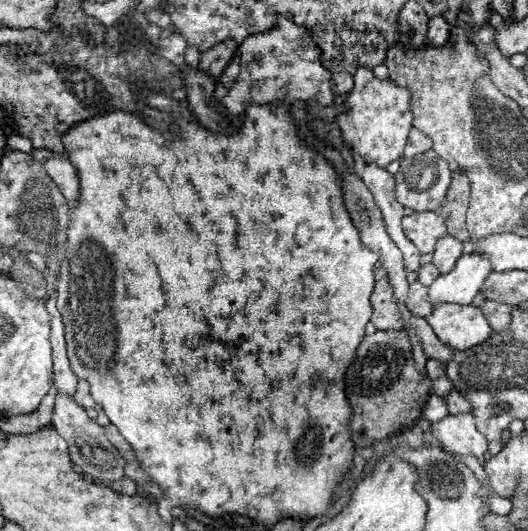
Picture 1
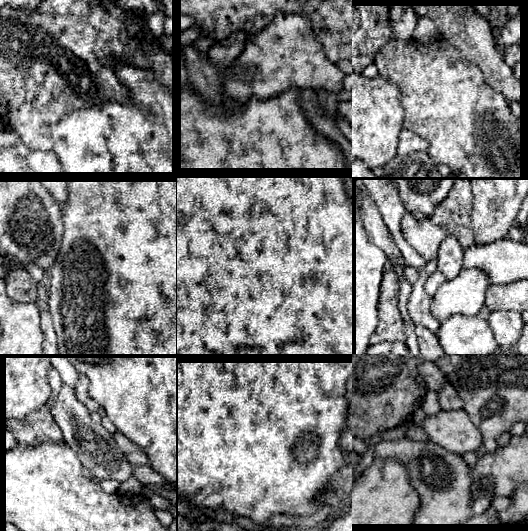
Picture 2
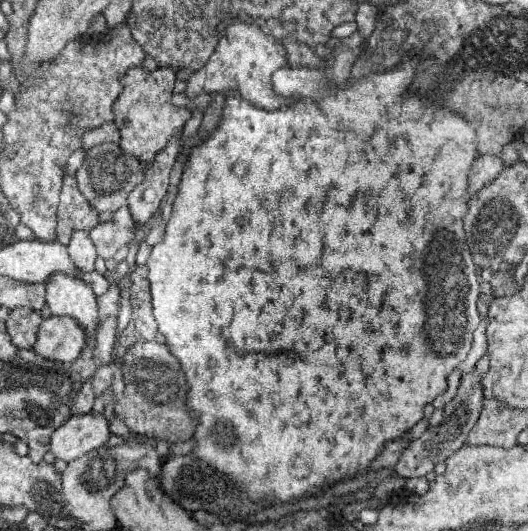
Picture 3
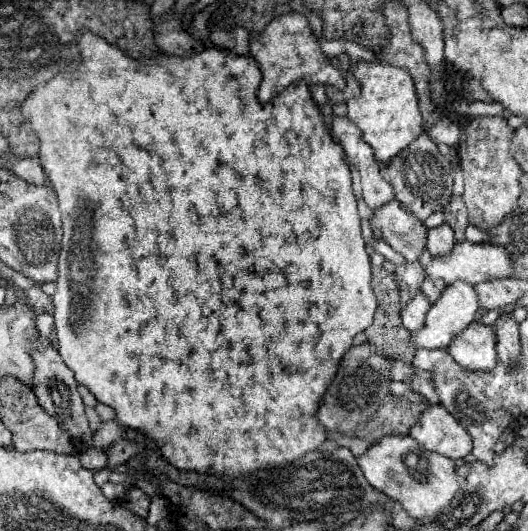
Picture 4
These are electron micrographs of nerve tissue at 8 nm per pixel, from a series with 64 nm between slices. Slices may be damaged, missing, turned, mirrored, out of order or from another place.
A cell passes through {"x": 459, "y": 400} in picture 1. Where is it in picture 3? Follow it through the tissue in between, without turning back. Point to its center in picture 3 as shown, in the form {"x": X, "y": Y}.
{"x": 84, "y": 400}

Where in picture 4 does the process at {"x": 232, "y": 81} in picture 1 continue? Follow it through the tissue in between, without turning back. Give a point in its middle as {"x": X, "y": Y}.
{"x": 288, "y": 51}

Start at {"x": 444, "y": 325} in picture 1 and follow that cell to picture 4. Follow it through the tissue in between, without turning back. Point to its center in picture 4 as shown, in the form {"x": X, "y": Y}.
{"x": 476, "y": 349}

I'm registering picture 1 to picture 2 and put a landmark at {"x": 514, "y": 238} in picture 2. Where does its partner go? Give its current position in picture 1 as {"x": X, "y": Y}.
{"x": 510, "y": 231}

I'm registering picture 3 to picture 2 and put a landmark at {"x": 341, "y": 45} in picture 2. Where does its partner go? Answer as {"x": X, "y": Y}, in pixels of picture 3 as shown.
{"x": 191, "y": 54}

